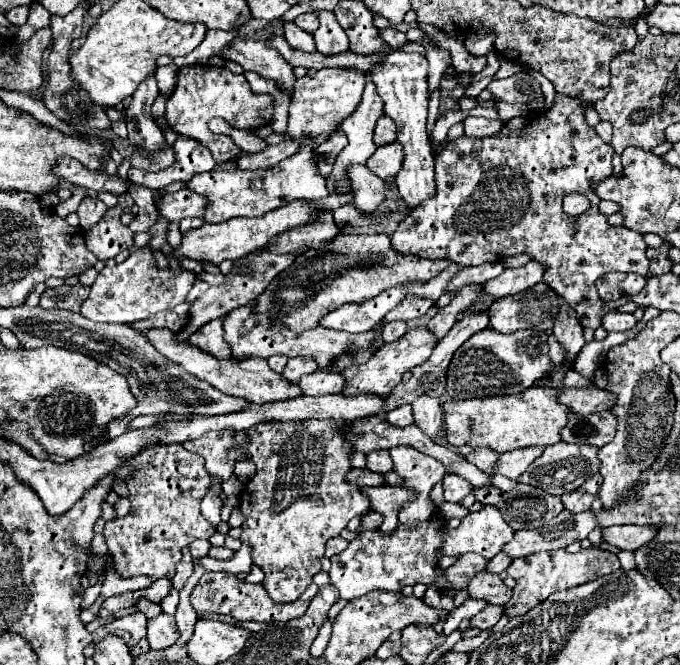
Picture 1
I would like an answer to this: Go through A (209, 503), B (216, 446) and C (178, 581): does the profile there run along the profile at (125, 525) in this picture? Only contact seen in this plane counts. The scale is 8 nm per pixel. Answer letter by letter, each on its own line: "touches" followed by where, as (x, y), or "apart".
A: touches (200, 505)
B: touches (202, 458)
C: touches (175, 568)

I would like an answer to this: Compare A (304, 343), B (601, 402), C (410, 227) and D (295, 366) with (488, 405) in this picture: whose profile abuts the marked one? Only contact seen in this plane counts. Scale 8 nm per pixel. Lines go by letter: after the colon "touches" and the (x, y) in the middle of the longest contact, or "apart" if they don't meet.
A: apart
B: touches (562, 402)
C: apart
D: apart

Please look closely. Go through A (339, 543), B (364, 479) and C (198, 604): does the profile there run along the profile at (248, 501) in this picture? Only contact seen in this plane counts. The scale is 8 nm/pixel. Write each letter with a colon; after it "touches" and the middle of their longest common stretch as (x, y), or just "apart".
A: touches (326, 542)
B: touches (350, 481)
C: touches (279, 602)

